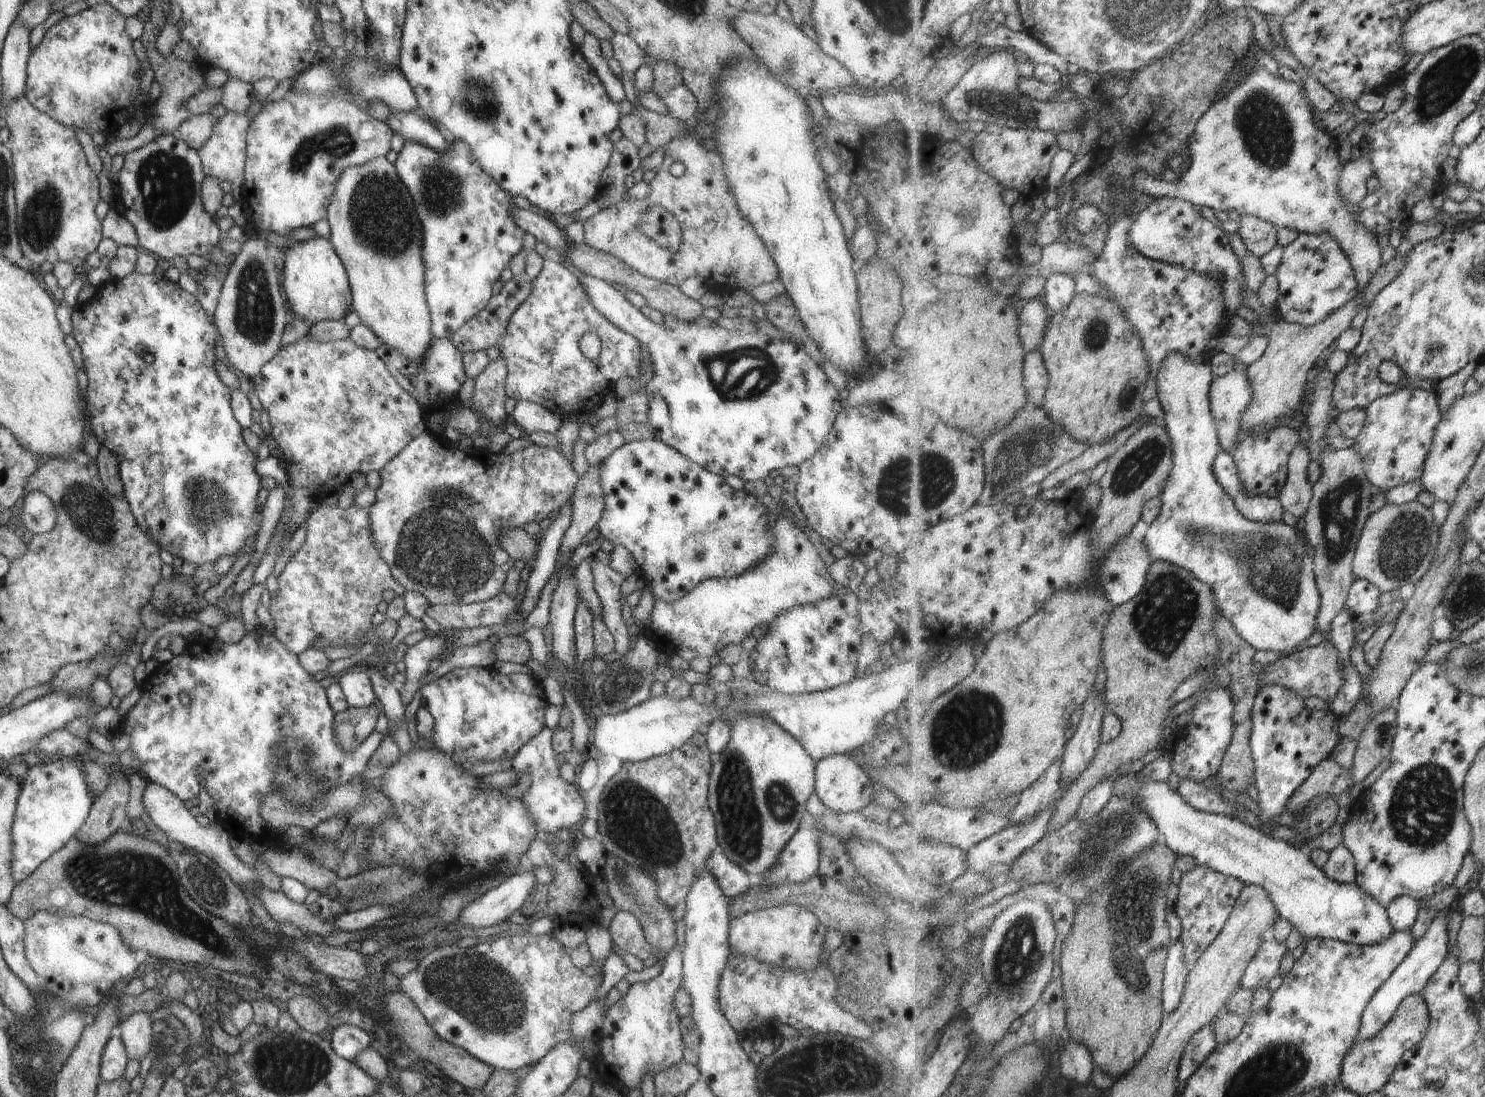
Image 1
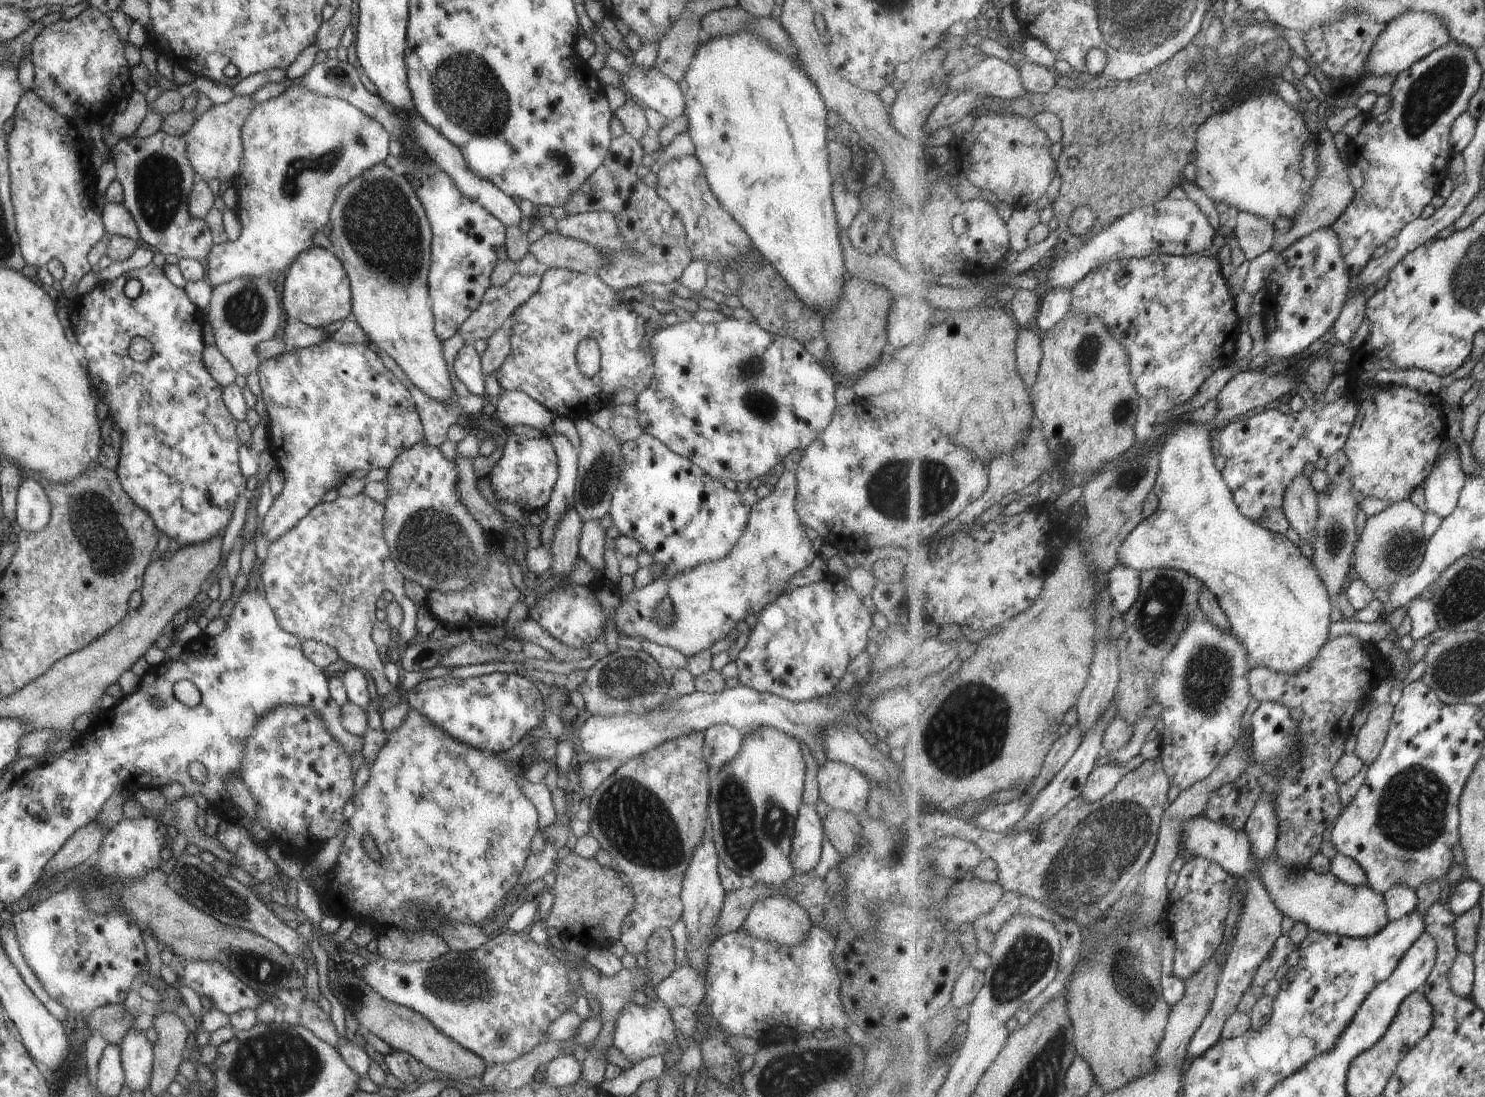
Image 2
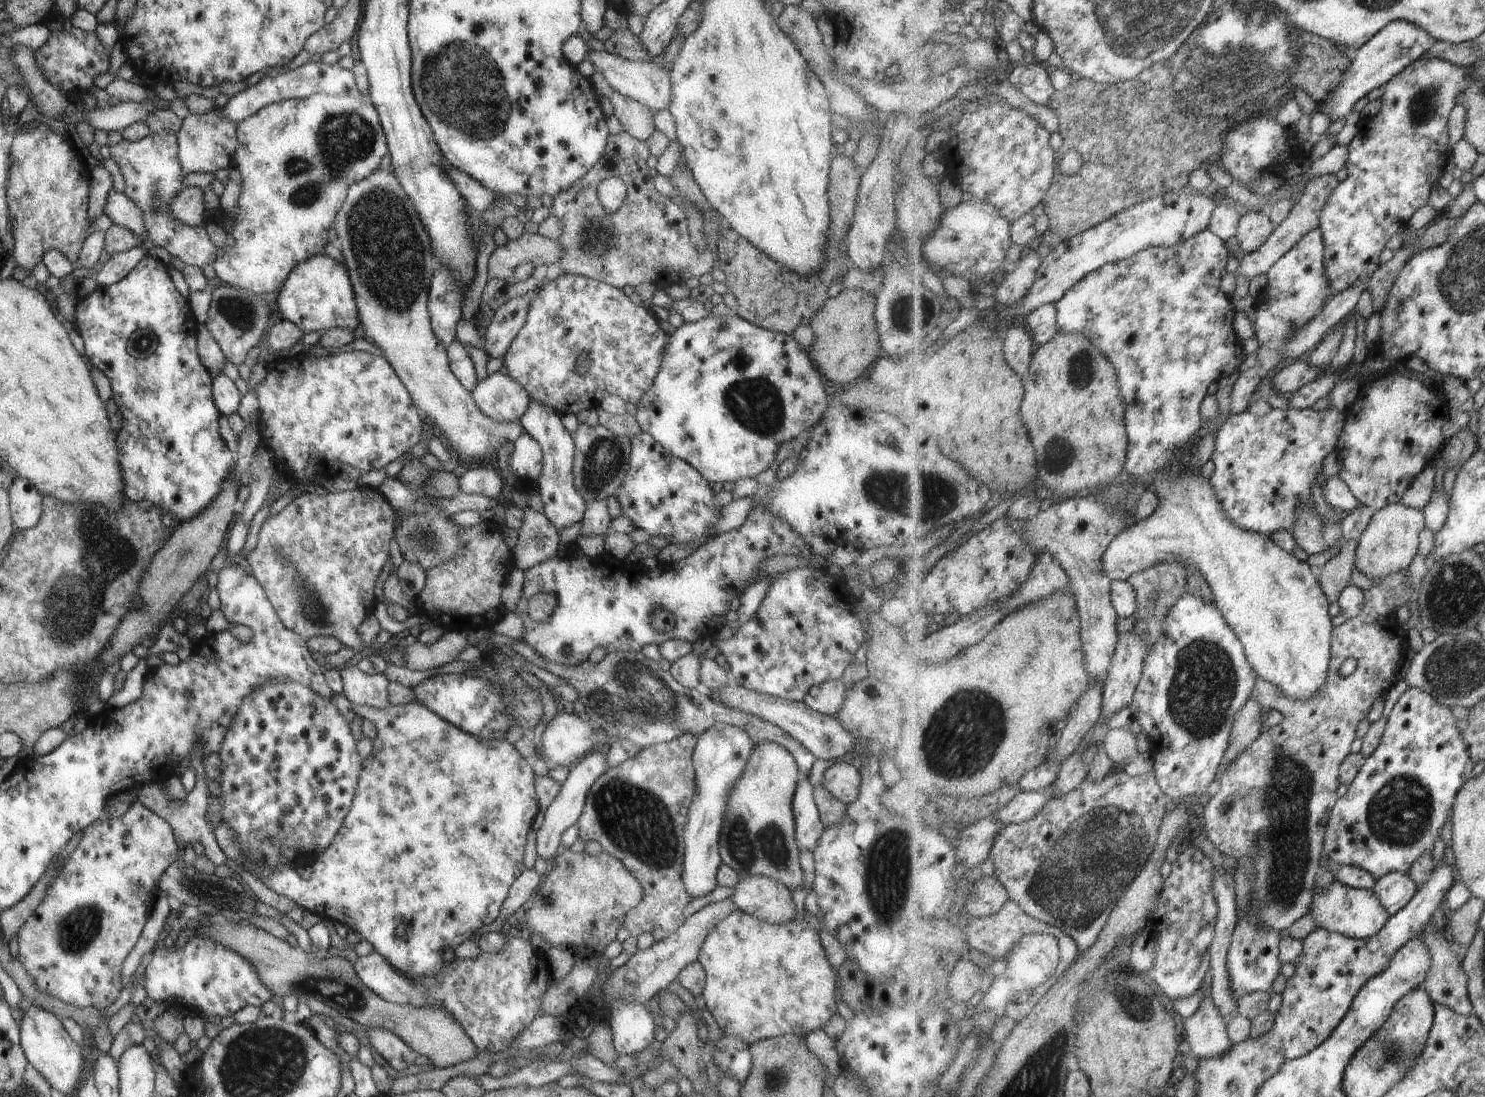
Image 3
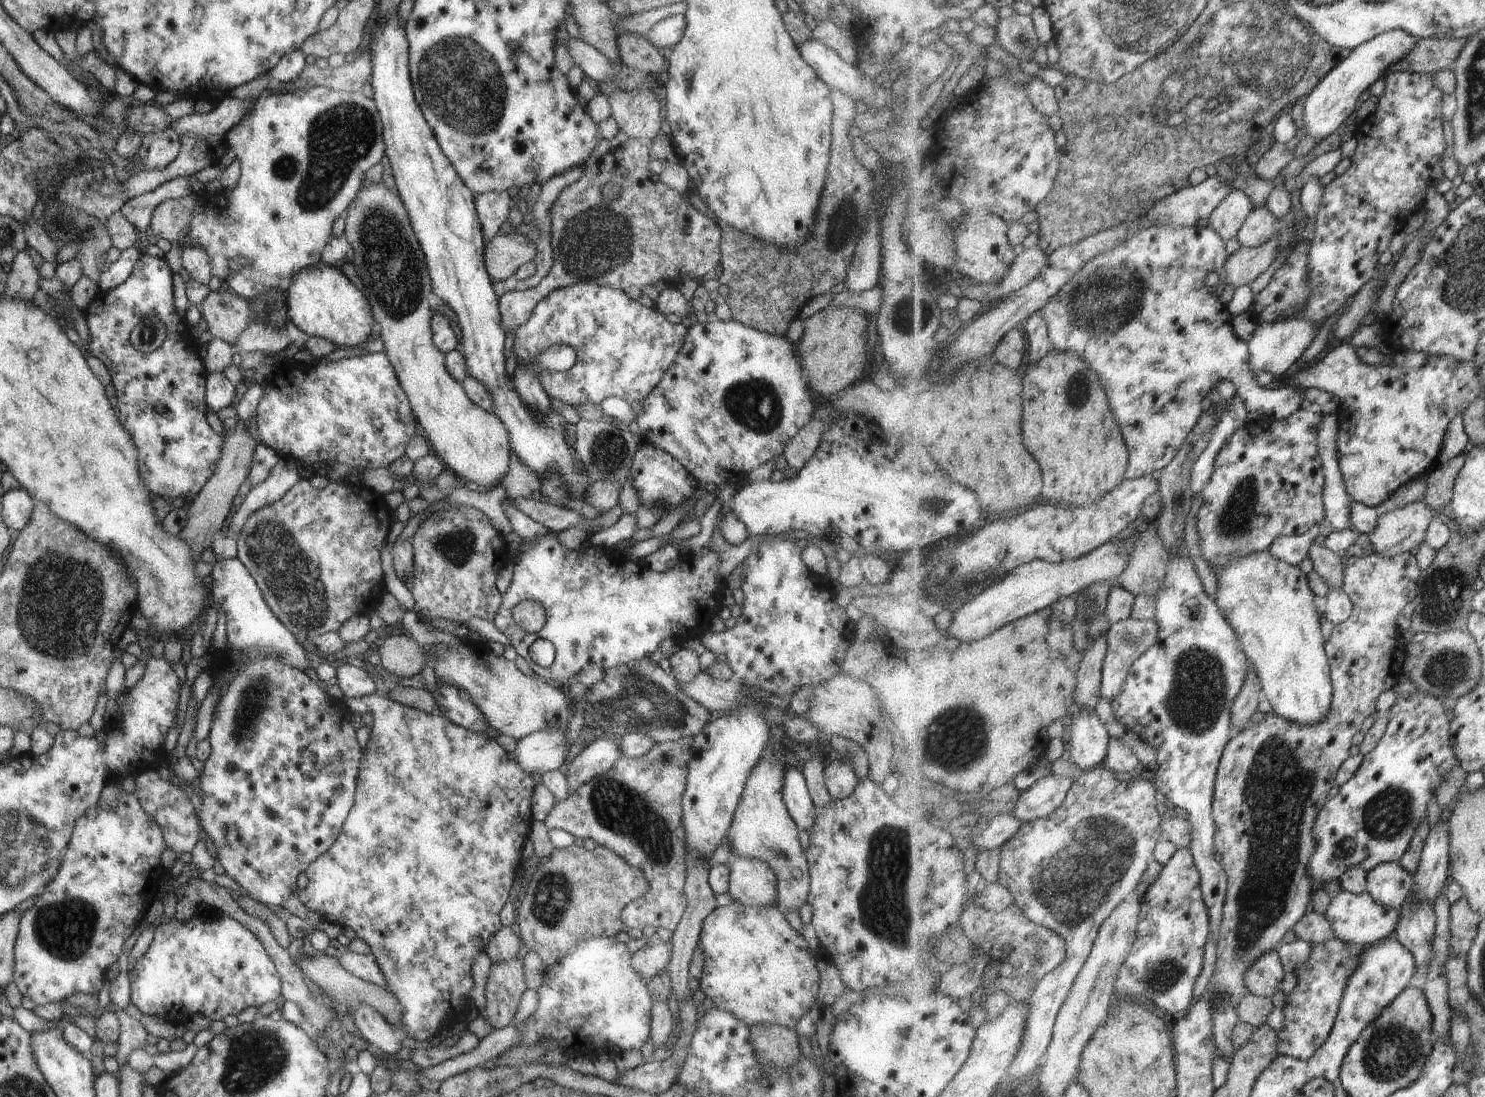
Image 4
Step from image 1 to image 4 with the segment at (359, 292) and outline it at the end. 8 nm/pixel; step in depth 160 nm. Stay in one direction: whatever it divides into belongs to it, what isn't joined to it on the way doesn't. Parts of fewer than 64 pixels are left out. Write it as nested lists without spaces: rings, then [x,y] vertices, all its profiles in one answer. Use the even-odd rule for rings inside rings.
[[[381,180],[378,183],[367,183],[355,193],[355,196],[351,199],[349,206],[346,208],[344,215],[344,237],[349,241],[349,246],[353,249],[353,258],[351,263],[354,266],[357,276],[359,276],[361,279],[362,286],[364,287],[363,292],[365,298],[369,303],[372,317],[376,324],[376,330],[379,333],[379,338],[382,340],[384,346],[382,351],[389,359],[391,366],[394,368],[400,387],[403,389],[403,392],[409,399],[418,430],[425,436],[426,441],[431,448],[431,453],[433,453],[436,458],[442,462],[443,466],[450,468],[453,472],[455,472],[457,476],[463,480],[463,482],[480,490],[483,488],[492,487],[493,485],[497,484],[498,478],[501,478],[501,475],[505,474],[505,471],[508,469],[508,458],[511,452],[508,430],[505,428],[505,425],[501,422],[501,420],[495,416],[495,413],[485,412],[484,410],[481,410],[479,406],[474,405],[473,402],[469,400],[469,397],[463,390],[462,383],[457,382],[447,372],[447,369],[444,365],[444,354],[440,350],[437,350],[437,347],[433,344],[430,331],[430,318],[432,317],[432,313],[429,311],[429,308],[434,301],[432,298],[431,281],[428,275],[428,270],[424,261],[422,250],[419,248],[419,243],[415,238],[413,229],[411,228],[407,211],[405,210],[398,193],[395,191],[389,191],[383,186]]]

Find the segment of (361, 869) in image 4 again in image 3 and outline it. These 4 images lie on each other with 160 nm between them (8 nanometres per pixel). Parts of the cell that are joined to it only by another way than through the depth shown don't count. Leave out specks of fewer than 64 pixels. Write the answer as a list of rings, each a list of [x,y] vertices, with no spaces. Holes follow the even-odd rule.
[[[417,702],[407,703],[404,705],[393,706],[388,704],[384,709],[374,709],[373,707],[368,707],[367,705],[353,705],[354,713],[359,716],[361,719],[365,719],[371,721],[376,728],[375,738],[371,740],[371,751],[369,755],[365,758],[365,760],[361,761],[361,768],[358,774],[357,786],[355,787],[355,792],[349,805],[349,810],[339,827],[339,830],[335,833],[333,840],[329,843],[329,846],[325,847],[325,850],[321,851],[321,854],[318,854],[311,864],[311,876],[309,880],[301,879],[295,869],[292,869],[289,865],[275,865],[275,866],[267,866],[267,865],[252,865],[249,859],[246,859],[246,856],[240,851],[237,839],[234,837],[233,830],[230,829],[230,826],[223,821],[219,821],[216,825],[213,826],[212,833],[214,834],[215,842],[218,844],[218,847],[221,849],[221,852],[226,856],[227,859],[232,860],[238,866],[242,866],[243,870],[251,873],[257,880],[260,880],[269,890],[275,892],[275,894],[283,895],[295,902],[297,906],[301,906],[304,910],[308,910],[309,912],[313,912],[317,914],[321,918],[330,919],[332,922],[339,922],[347,929],[355,930],[355,932],[359,932],[363,939],[367,942],[370,942],[370,945],[373,947],[373,950],[376,953],[379,953],[395,970],[401,971],[405,977],[409,977],[410,979],[422,979],[427,975],[435,974],[440,968],[441,965],[444,965],[448,962],[442,962],[441,958],[439,958],[439,953],[443,948],[454,948],[467,940],[474,932],[483,926],[483,924],[489,924],[489,922],[495,920],[497,915],[499,914],[499,909],[503,900],[507,896],[509,887],[511,883],[523,872],[523,847],[525,846],[525,836],[527,836],[527,830],[531,826],[535,814],[538,811],[538,798],[536,797],[534,791],[534,774],[531,771],[531,762],[524,759],[517,750],[514,749],[514,746],[509,742],[503,741],[494,741],[494,740],[481,740],[480,738],[474,737],[473,735],[467,734],[462,730],[459,730],[456,726],[449,724],[446,720],[439,718],[437,714],[431,712],[428,708],[425,708],[422,704]]]

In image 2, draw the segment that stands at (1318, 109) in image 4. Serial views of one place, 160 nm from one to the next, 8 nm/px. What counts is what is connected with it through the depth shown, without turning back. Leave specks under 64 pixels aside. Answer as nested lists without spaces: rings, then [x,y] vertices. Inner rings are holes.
[[[1409,11],[1394,18],[1387,26],[1380,40],[1372,50],[1368,60],[1368,74],[1383,76],[1389,74],[1397,77],[1404,70],[1409,70],[1416,62],[1428,57],[1442,46],[1449,44],[1452,34],[1446,22],[1435,13],[1429,11]]]

